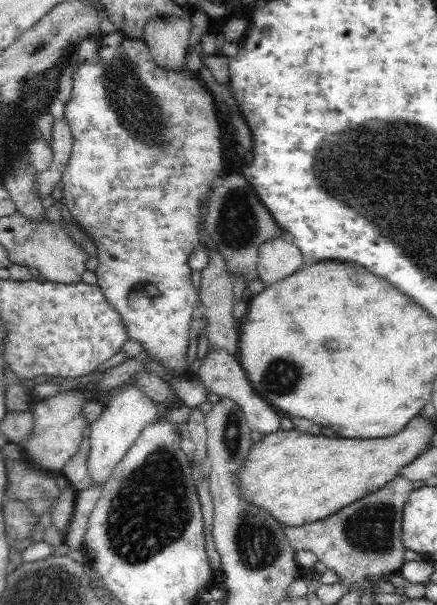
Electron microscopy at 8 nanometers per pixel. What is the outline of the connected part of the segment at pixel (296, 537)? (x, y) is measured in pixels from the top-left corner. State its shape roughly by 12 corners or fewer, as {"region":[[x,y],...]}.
{"region":[[395,476],[329,518],[286,526],[351,586],[405,561],[411,481]]}

